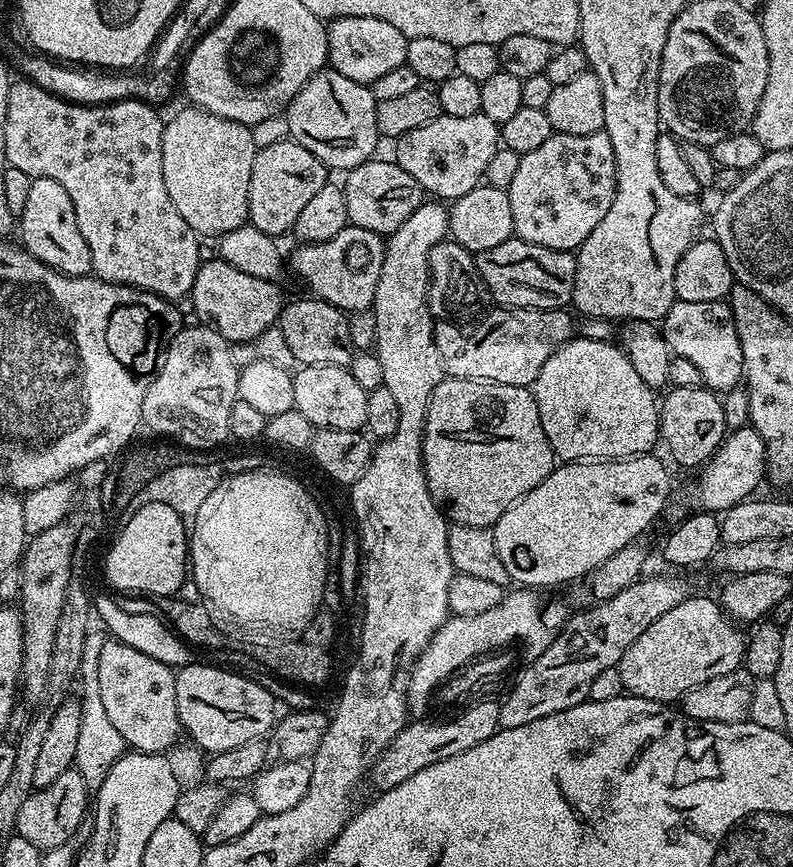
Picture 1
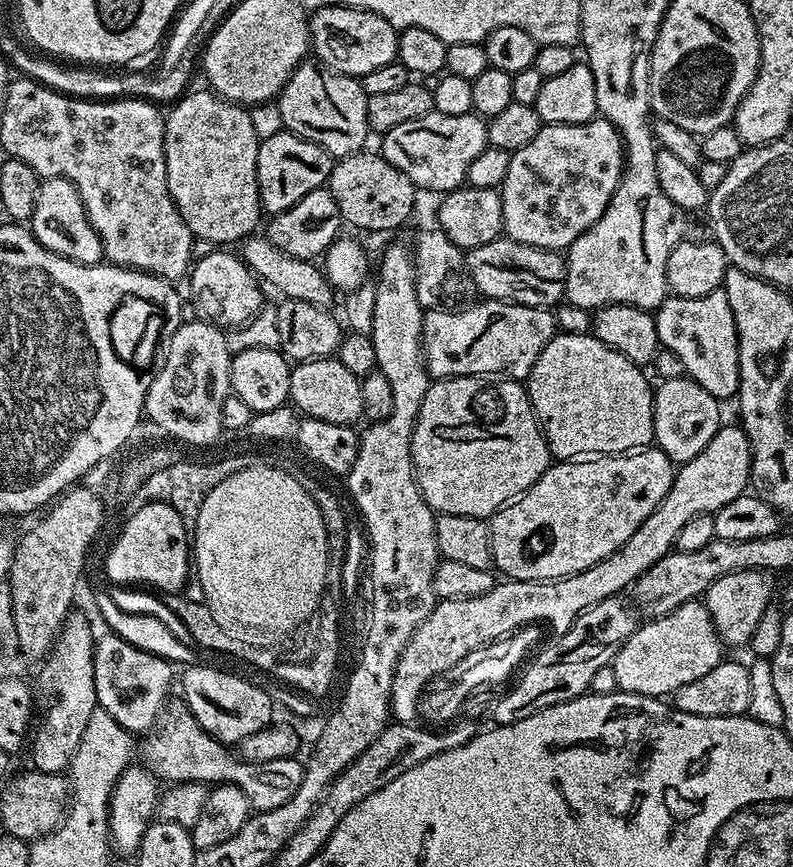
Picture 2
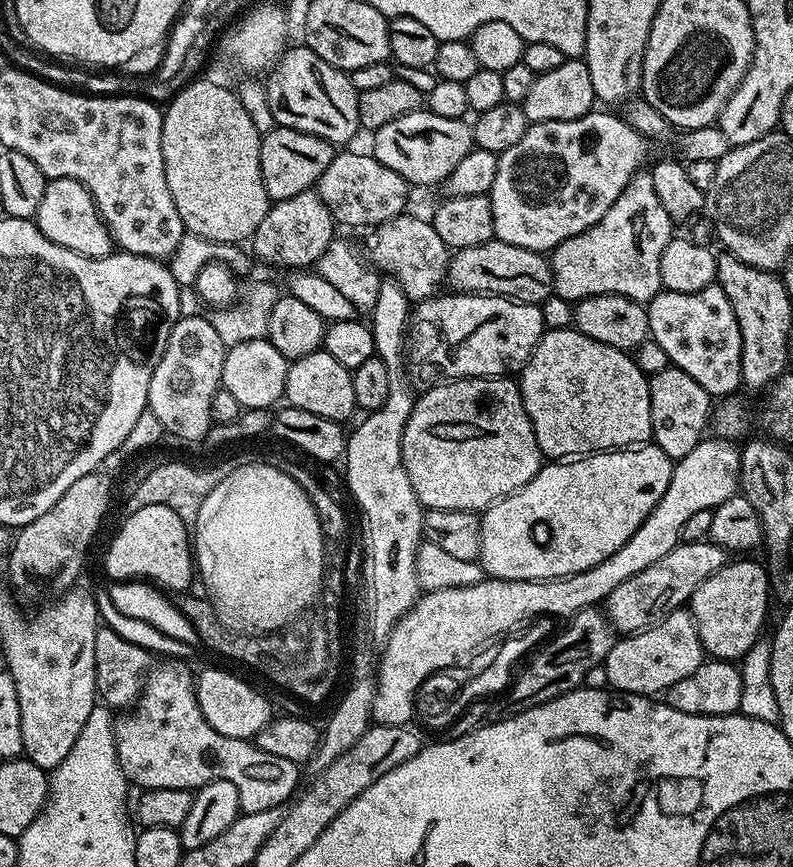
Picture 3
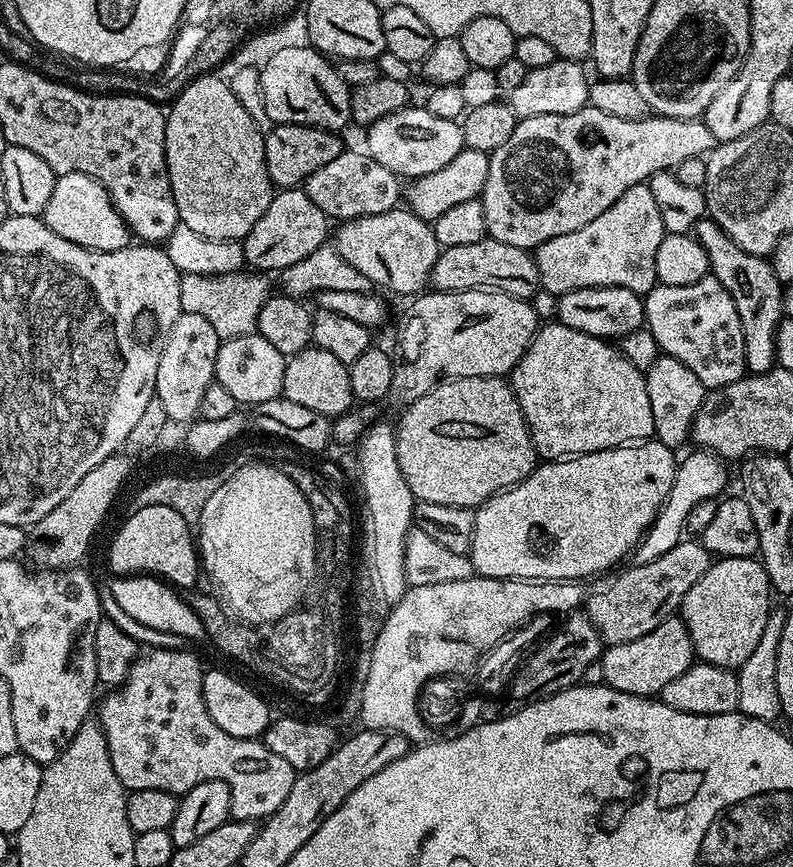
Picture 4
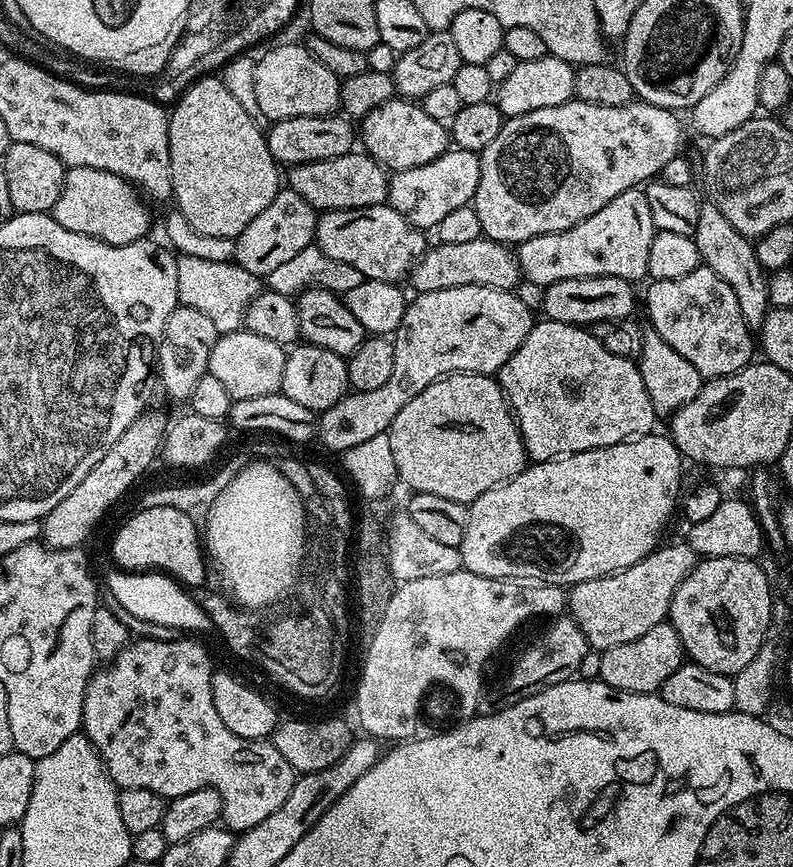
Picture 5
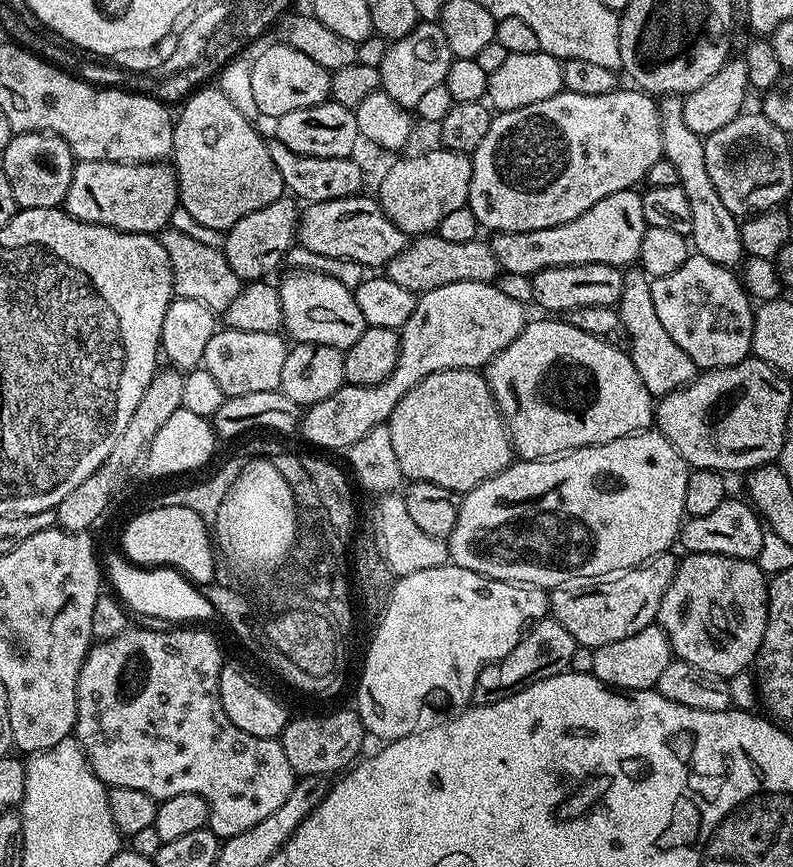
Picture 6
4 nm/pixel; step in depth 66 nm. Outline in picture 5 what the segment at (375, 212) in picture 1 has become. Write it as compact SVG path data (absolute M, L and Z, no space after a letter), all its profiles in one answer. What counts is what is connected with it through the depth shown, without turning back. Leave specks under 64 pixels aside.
M353 150L338 158L294 164L286 172L287 187L292 188L294 194L302 194L302 198L306 198L306 202L310 202L317 213L383 204L388 198L389 179L384 165L363 150Z

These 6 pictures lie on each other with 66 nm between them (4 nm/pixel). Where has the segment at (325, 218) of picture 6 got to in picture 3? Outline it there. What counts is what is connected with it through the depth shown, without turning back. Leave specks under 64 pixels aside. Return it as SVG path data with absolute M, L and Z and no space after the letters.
M408 215L395 216L379 225L371 233L373 236L368 244L368 252L372 255L371 263L381 273L397 280L409 301L419 302L437 295L445 287L450 249L446 242L442 242L442 238L438 238L438 230L434 230L432 223L427 219L419 220L416 216Z

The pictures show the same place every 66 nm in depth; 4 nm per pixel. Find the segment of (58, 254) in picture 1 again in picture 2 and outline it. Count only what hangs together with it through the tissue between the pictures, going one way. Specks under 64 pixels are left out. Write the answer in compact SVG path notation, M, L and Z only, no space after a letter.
M61 176L41 179L38 198L34 202L32 211L30 231L43 248L62 258L68 258L79 264L98 264L104 260L100 236L90 226L78 190L69 180Z

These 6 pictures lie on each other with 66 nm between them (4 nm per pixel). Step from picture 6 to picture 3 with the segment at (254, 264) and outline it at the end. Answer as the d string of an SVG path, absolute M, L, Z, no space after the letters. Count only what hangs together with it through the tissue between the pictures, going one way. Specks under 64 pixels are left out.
M309 190L302 194L294 194L294 198L275 201L269 207L266 218L258 222L258 230L251 238L250 248L257 261L265 260L266 263L277 264L280 268L286 268L285 270L308 270L322 258L323 252L337 235L336 231L338 225L333 220L330 210L326 210L326 202L322 202L316 191Z

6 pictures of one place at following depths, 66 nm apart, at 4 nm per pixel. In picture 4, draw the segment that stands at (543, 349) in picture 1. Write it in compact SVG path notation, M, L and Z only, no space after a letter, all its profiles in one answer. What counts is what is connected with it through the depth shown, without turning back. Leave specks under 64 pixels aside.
M425 291L411 301L400 320L394 351L394 382L388 400L407 406L437 384L458 376L507 377L536 336L538 321L531 303L501 292Z

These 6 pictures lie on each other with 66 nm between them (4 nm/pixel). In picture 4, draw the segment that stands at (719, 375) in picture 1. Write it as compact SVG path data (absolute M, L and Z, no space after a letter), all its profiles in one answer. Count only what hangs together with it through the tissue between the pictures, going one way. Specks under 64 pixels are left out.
M706 275L690 286L656 285L644 296L645 325L665 355L678 358L711 390L738 381L747 373L742 324L734 300L713 276Z

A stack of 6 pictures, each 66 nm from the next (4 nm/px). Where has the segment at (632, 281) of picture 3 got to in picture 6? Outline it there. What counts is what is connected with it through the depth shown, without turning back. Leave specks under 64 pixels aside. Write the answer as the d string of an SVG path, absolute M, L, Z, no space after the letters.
M627 188L618 190L618 194L606 194L602 202L594 202L586 214L578 214L578 218L570 222L546 226L546 230L498 232L491 237L490 243L501 269L523 276L532 277L535 272L554 266L579 264L609 264L624 270L640 259L645 227L642 195Z

